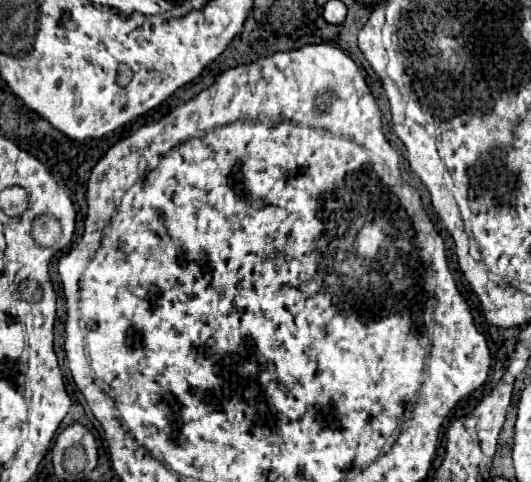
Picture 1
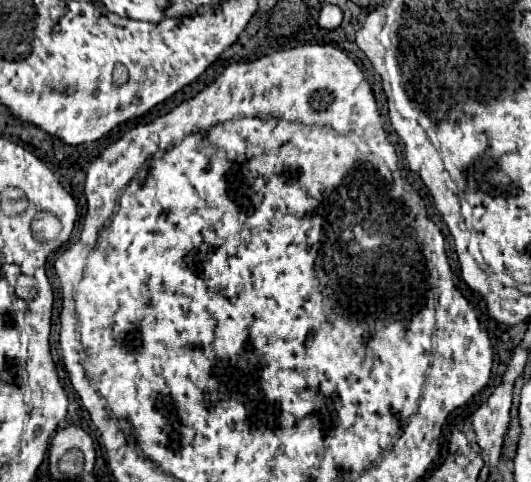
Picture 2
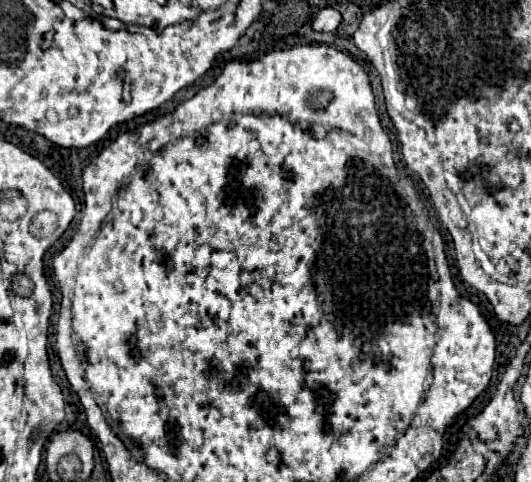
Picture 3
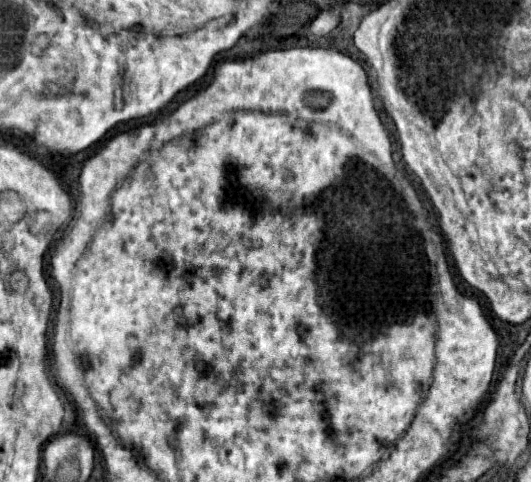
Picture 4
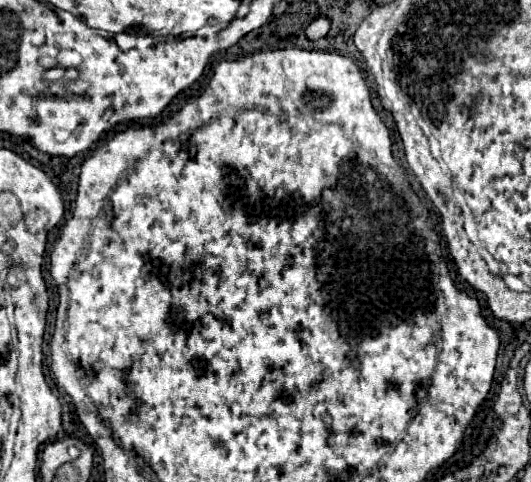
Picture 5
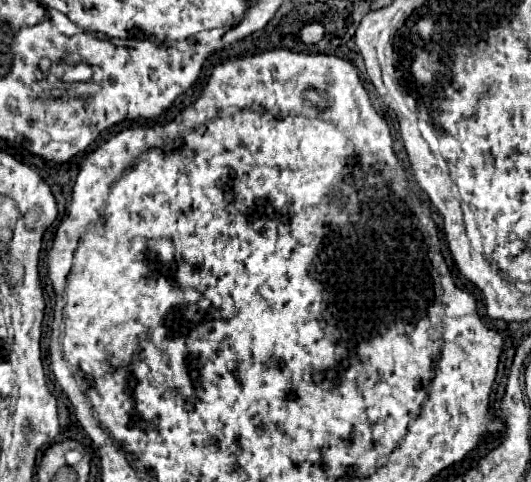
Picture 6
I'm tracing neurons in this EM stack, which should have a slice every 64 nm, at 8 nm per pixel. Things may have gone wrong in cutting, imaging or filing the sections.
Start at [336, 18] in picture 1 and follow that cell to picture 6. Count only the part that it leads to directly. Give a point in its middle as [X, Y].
[313, 33]

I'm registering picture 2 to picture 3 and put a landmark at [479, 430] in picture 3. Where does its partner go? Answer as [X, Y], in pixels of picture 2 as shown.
[479, 430]

